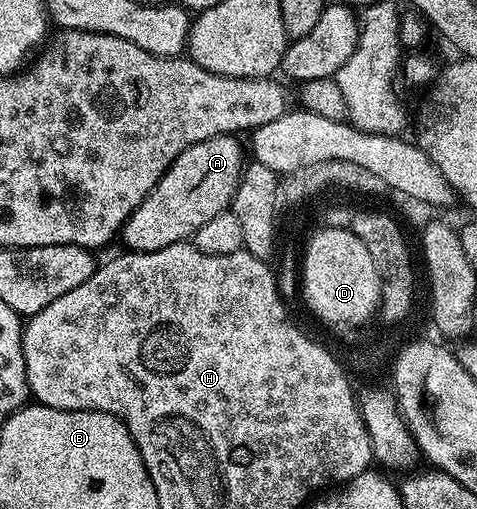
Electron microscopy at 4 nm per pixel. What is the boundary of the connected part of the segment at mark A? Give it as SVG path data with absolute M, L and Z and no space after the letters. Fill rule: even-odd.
M217 134L208 140L200 140L200 144L192 144L176 156L176 160L166 170L164 176L152 188L148 196L139 204L132 216L122 225L120 242L127 251L156 252L160 248L168 248L174 242L185 242L193 239L196 228L201 228L205 222L212 220L212 216L220 216L220 212L231 209L234 193L242 175L244 146L233 134Z

